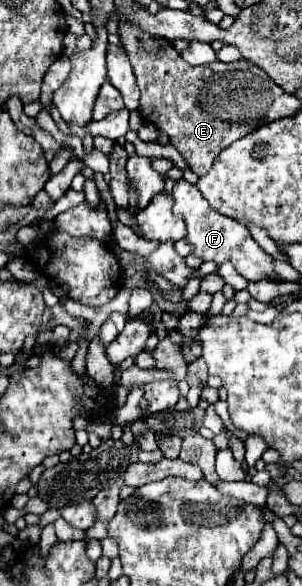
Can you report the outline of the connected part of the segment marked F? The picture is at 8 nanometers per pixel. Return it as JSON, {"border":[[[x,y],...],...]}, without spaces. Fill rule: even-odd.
{"border":[[[184,179],[176,181],[172,197],[174,197],[174,207],[172,207],[174,215],[182,217],[186,223],[188,233],[184,241],[194,247],[194,253],[198,253],[202,261],[214,261],[218,267],[224,261],[230,261],[234,269],[248,281],[264,281],[264,279],[272,281],[276,277],[274,259],[268,253],[264,253],[264,249],[252,239],[250,231],[244,225],[236,223],[234,219],[224,217],[218,211],[214,211],[194,185],[186,183]]]}

